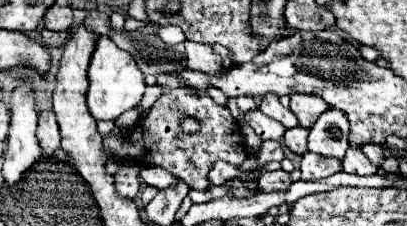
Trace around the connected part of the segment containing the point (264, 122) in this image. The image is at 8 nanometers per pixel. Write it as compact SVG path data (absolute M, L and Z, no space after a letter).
M250 111L250 113L246 113L244 123L250 125L262 141L266 141L266 139L280 141L280 139L284 137L284 131L286 131L286 129L282 129L282 125L280 125L278 121L274 121L274 119L270 119L270 117L262 115L260 111Z

